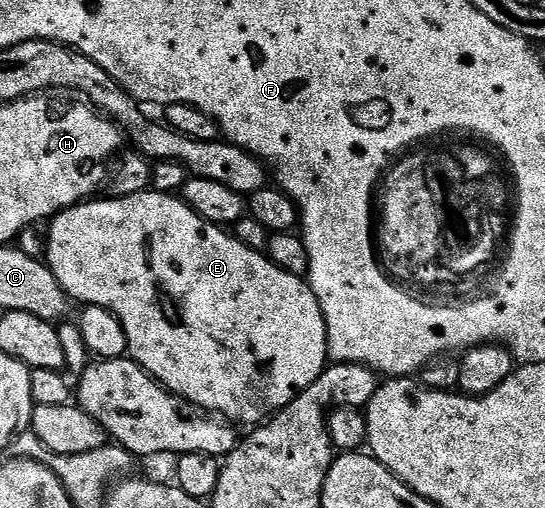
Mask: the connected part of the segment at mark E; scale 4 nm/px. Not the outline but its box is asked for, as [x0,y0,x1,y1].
[48,191,330,427]

